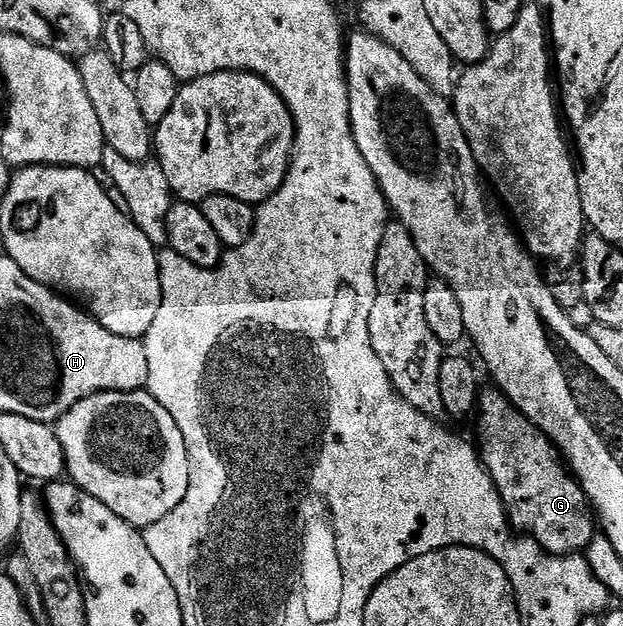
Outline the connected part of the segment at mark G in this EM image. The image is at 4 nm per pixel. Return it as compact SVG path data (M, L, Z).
M498 390L480 395L478 416L483 431L481 459L507 505L512 529L530 536L555 556L579 554L588 549L597 535L596 513L583 485L565 467L564 457L547 433Z

